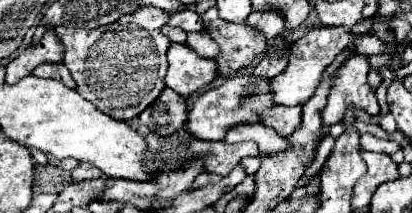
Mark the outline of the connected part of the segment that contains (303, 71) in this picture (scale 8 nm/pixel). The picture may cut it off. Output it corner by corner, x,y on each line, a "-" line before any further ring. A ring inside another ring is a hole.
318,27
310,29
304,37
292,43
290,47
290,57
288,57
288,67
272,79
272,95
276,99
276,105
292,107
292,105
304,105
320,85
324,69
334,61
334,57
348,45
355,42
357,52
365,55
388,54
389,49
385,42
372,35
356,36
348,33
344,27

